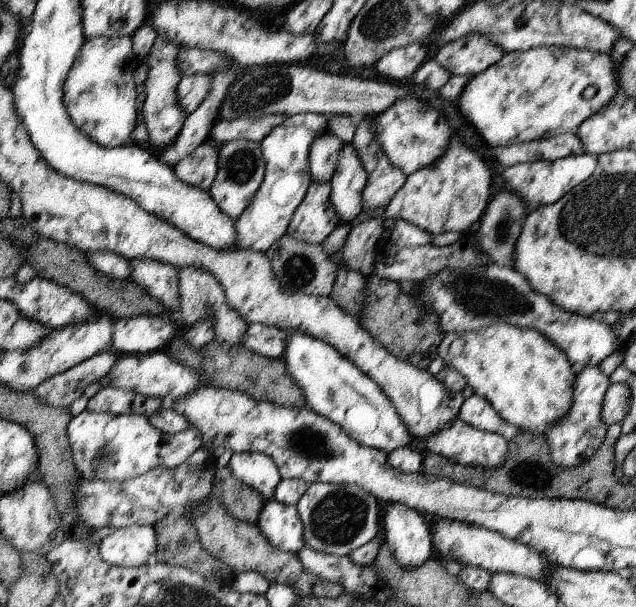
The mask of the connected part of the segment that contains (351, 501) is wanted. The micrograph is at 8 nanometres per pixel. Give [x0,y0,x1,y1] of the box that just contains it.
[296,483,381,556]

